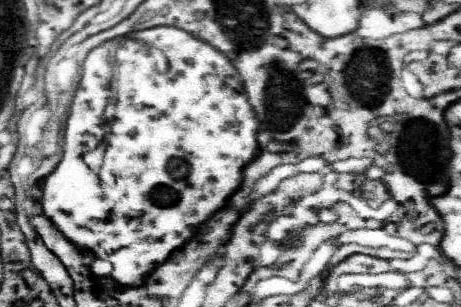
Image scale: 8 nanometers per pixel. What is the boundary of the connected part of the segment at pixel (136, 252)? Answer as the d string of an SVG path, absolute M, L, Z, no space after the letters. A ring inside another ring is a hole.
M158 26L140 30L140 32L130 32L126 36L100 44L86 56L84 68L82 68L82 80L78 84L78 90L72 100L70 116L66 120L64 154L62 154L62 160L56 166L56 170L44 182L42 206L44 206L46 218L52 220L52 224L64 234L64 238L68 238L72 244L76 244L82 252L94 252L98 258L104 258L112 264L112 272L106 278L114 280L114 284L118 284L122 288L144 286L144 280L152 274L152 268L156 268L156 264L164 264L174 250L184 248L184 244L198 232L198 228L204 222L208 222L218 210L222 210L226 200L240 188L244 166L248 162L252 162L260 152L260 144L258 144L260 122L258 122L256 112L254 112L252 104L248 102L246 94L236 92L232 86L228 86L228 78L236 78L236 76L238 76L236 68L220 50L212 48L212 44L174 26ZM100 122L102 122L102 130L104 130L102 140L106 138L106 154L104 154L100 172L92 172L84 164L82 156L84 156L84 152L94 148L94 138L100 138Z

